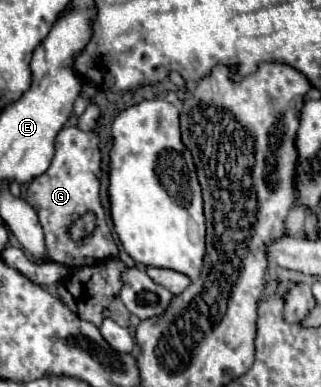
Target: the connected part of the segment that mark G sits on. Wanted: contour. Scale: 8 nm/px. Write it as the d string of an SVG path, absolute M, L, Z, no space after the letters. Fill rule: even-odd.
M66 126L56 136L56 154L50 168L30 182L26 202L36 210L44 228L48 248L46 260L64 264L66 268L82 268L118 256L118 248L112 240L110 228L106 224L106 214L98 196L100 182L96 172L100 172L100 160L102 154L98 148L98 136L94 132L82 132L76 126ZM86 212L92 212L96 216L96 228L80 240L70 238L72 224Z

